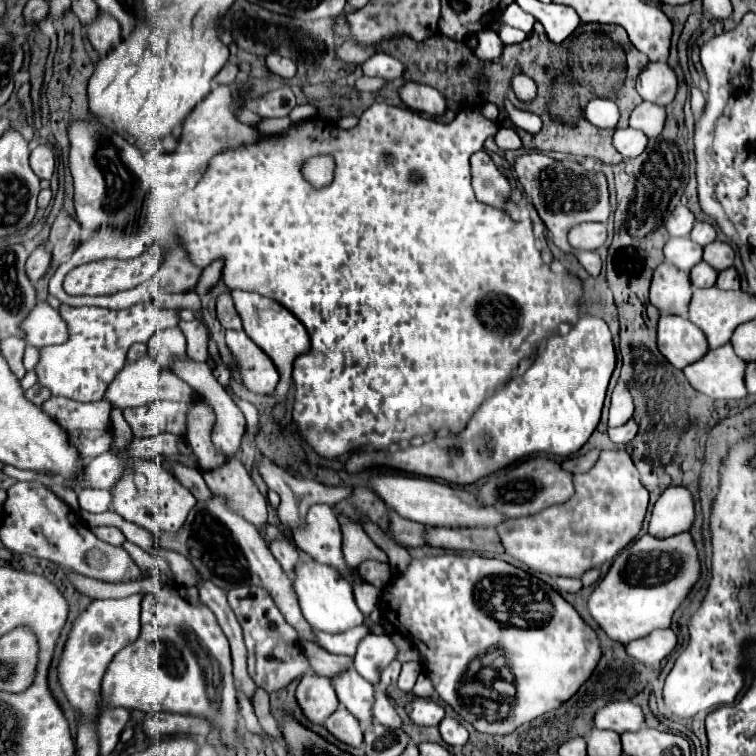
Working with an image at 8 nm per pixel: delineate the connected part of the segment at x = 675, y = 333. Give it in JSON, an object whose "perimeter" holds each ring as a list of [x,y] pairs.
{"perimeter":[[[660,314],[658,320],[658,350],[678,370],[696,362],[708,348],[700,328],[682,316]]]}

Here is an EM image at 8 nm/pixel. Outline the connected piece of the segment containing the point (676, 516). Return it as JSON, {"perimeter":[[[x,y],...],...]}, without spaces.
{"perimeter":[[[668,488],[652,508],[648,534],[668,538],[686,532],[694,520],[694,500],[686,488]]]}

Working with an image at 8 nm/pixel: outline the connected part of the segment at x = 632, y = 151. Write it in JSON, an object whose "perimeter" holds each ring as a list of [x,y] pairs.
{"perimeter":[[[624,128],[624,130],[616,130],[612,136],[612,146],[616,148],[616,152],[622,154],[622,158],[636,158],[644,152],[646,148],[646,136],[640,130],[634,128]]]}

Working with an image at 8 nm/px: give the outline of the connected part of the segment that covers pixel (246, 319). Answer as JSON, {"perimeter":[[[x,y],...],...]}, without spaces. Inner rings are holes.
{"perimeter":[[[232,290],[230,294],[232,294],[234,304],[236,304],[236,310],[238,310],[240,318],[242,318],[242,324],[244,324],[246,334],[248,334],[264,352],[268,352],[268,356],[272,358],[272,362],[276,364],[276,368],[278,368],[278,372],[280,372],[280,376],[282,376],[282,380],[280,380],[282,386],[278,386],[276,392],[270,395],[252,393],[252,391],[248,390],[244,385],[234,382],[232,377],[230,378],[230,388],[232,388],[232,392],[234,392],[238,398],[242,398],[242,400],[248,402],[254,402],[258,408],[274,408],[274,404],[278,404],[278,402],[286,396],[286,392],[288,392],[294,358],[300,356],[300,354],[304,354],[306,350],[310,350],[310,336],[308,336],[304,324],[300,324],[300,320],[298,320],[290,310],[286,310],[282,304],[274,302],[272,298],[266,298],[266,296],[258,294],[258,292],[248,292],[248,290]]]}

